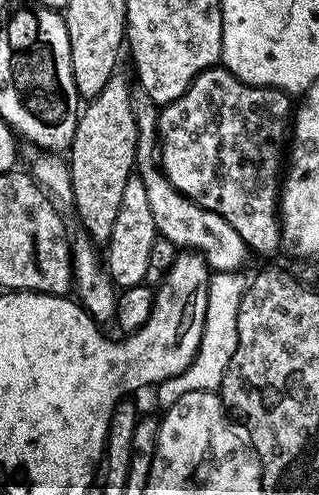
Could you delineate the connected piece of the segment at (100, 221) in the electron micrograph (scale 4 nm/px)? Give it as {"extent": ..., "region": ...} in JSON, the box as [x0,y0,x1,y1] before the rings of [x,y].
{"extent":[66,73,138,245],"region":[[[117,73],[110,81],[106,81],[106,89],[102,89],[98,97],[87,100],[86,106],[81,110],[78,125],[74,129],[72,146],[66,155],[72,182],[71,206],[76,207],[76,215],[84,226],[83,234],[97,245],[107,245],[112,239],[114,220],[118,218],[118,209],[122,209],[122,192],[126,190],[126,181],[134,174],[136,167],[137,145],[138,129],[136,118],[132,116],[128,79],[123,73]]]}

